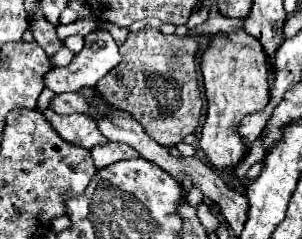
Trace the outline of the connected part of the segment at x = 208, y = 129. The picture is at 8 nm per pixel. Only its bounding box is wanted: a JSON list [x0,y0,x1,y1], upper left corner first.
[200,30,270,172]

